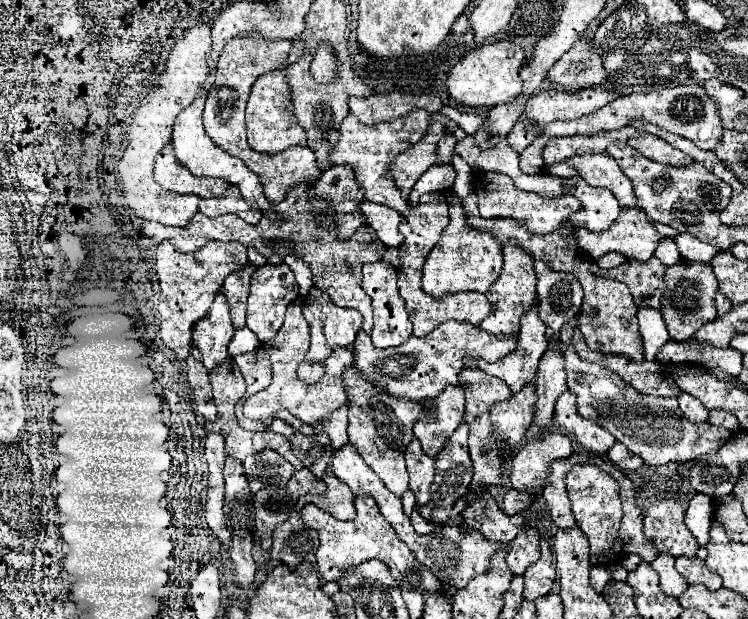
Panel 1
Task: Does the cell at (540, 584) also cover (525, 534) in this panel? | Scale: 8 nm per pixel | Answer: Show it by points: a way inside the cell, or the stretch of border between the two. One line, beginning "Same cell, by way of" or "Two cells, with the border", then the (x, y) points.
Two cells, with the border (523, 576), (528, 567), (540, 558), (539, 540), (541, 537)

